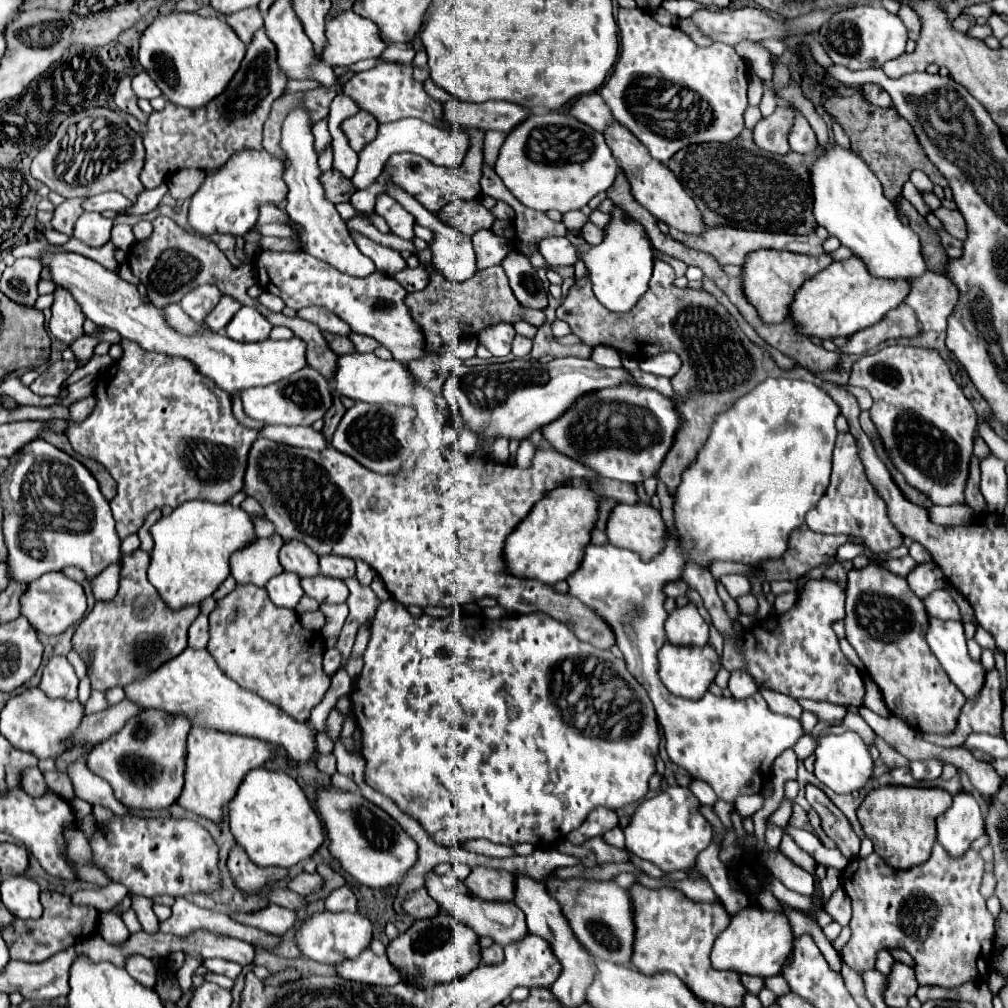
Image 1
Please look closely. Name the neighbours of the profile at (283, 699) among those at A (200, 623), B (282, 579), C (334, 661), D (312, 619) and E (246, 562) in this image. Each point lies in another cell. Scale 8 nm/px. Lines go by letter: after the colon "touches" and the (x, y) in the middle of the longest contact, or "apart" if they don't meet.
A: touches (208, 632)
B: touches (274, 603)
C: touches (323, 666)
D: touches (304, 627)
E: touches (251, 584)

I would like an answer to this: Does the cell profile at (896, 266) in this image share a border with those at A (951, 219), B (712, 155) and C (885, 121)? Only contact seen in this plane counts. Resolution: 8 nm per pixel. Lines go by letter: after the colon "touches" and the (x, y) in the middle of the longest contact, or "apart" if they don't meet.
A: apart
B: touches (812, 191)
C: touches (872, 172)

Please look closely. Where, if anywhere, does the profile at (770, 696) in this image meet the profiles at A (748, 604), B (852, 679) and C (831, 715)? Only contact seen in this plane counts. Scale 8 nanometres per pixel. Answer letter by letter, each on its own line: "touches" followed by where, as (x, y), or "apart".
A: apart
B: touches (778, 691)
C: touches (799, 704)

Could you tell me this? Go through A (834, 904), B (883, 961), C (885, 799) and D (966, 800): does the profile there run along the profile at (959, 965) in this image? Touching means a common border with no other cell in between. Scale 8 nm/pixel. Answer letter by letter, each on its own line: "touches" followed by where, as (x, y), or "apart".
A: touches (851, 903)
B: touches (877, 954)
C: touches (908, 867)
D: touches (949, 854)

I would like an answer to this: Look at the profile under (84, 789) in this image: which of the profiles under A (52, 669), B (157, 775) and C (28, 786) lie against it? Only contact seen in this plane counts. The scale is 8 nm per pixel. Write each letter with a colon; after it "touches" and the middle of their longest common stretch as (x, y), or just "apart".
A: apart
B: touches (109, 785)
C: apart

